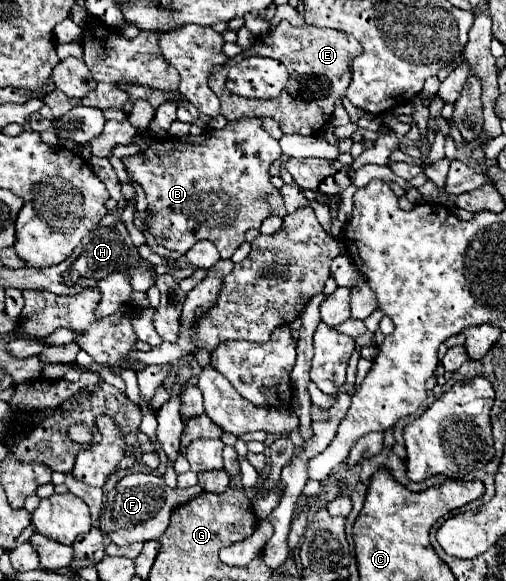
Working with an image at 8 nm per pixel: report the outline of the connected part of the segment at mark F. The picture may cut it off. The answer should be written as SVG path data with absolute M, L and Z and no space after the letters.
M131 472L123 476L109 492L103 510L101 528L109 534L111 542L125 546L133 542L157 540L169 526L169 516L177 504L188 502L203 492L199 485L191 488L169 488L159 474L151 472Z

